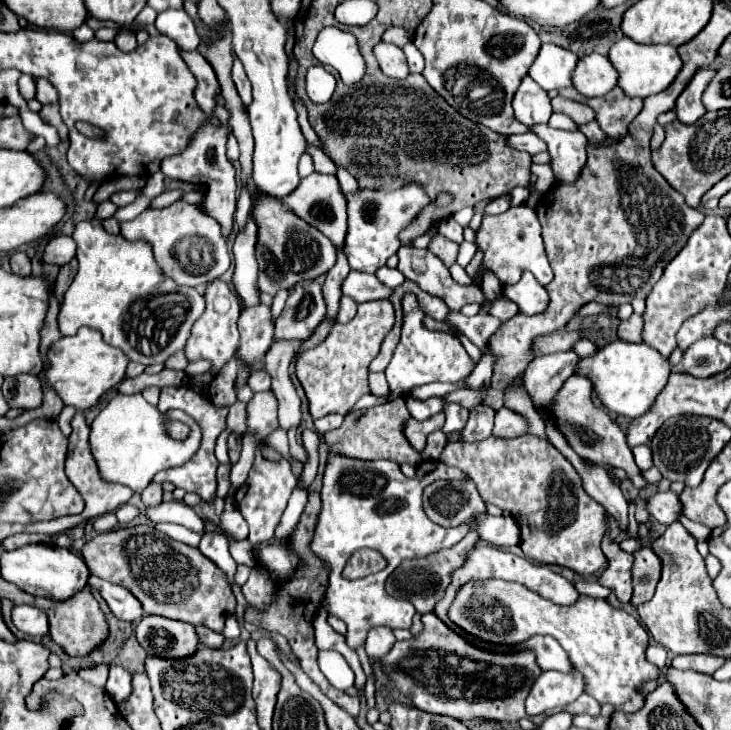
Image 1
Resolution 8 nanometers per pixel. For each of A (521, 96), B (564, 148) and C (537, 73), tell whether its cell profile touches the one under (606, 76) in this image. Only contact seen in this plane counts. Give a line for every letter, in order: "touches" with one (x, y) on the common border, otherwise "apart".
A: apart
B: apart
C: touches (574, 71)

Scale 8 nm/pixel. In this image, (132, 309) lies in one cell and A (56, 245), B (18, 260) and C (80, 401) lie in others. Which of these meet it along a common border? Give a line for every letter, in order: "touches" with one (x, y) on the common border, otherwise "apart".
A: touches (76, 245)
B: apart
C: touches (103, 339)

